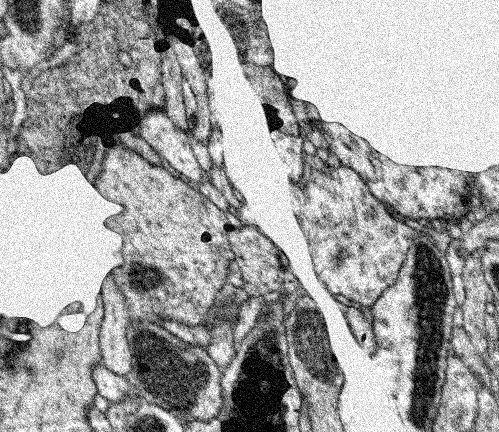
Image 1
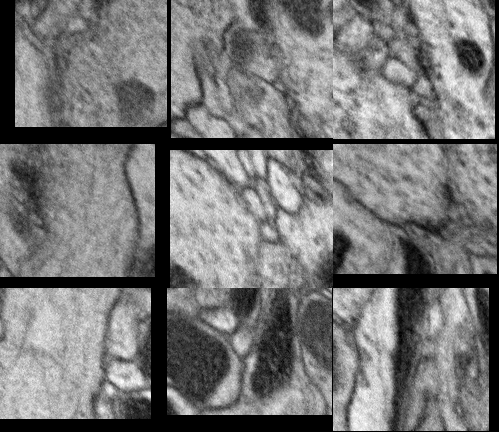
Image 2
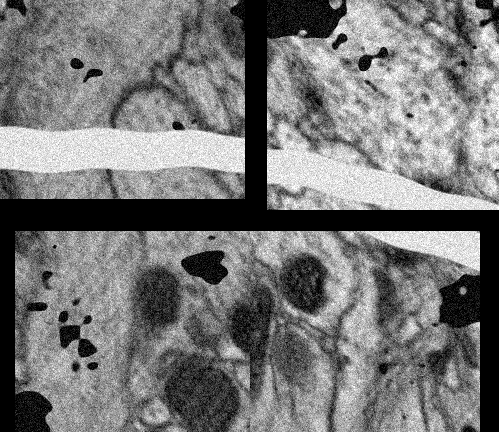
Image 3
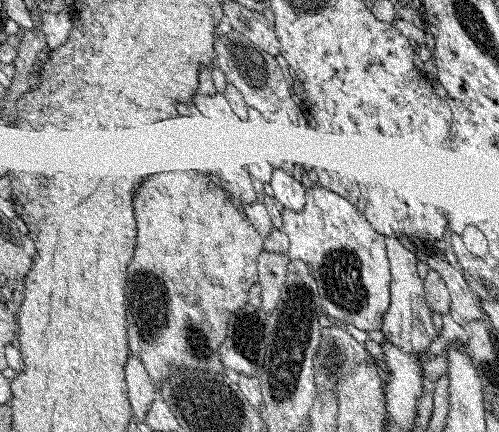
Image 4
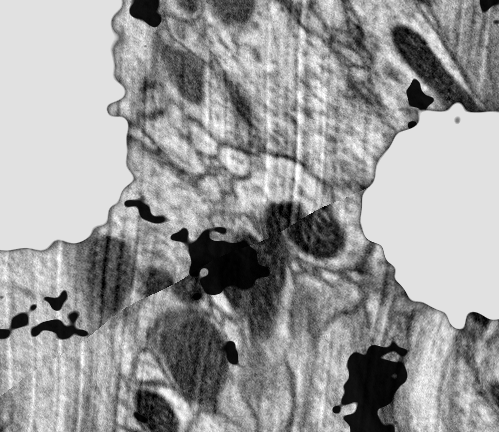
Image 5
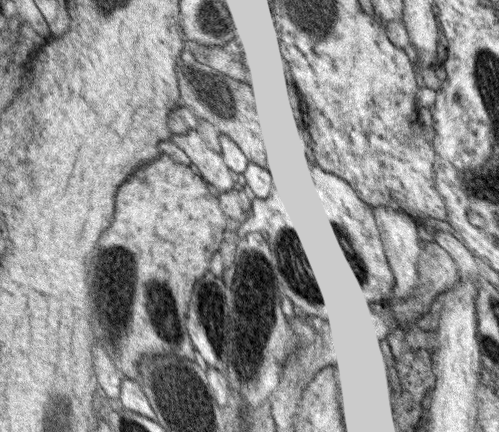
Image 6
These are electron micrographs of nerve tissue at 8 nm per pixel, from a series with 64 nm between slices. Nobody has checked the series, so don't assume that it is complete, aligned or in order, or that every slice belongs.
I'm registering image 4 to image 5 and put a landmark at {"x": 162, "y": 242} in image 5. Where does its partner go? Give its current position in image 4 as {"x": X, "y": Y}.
{"x": 196, "y": 285}

